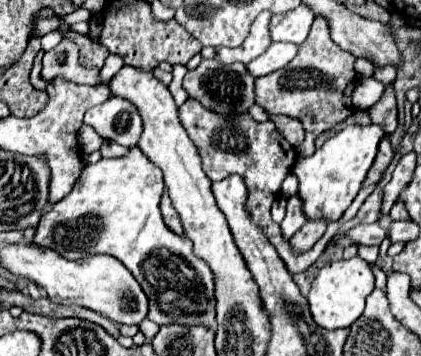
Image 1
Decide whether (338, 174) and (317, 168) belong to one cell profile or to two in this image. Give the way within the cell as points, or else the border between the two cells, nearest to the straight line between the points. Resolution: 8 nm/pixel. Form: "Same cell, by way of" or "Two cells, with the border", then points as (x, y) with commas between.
Same cell, by way of (327, 168)

